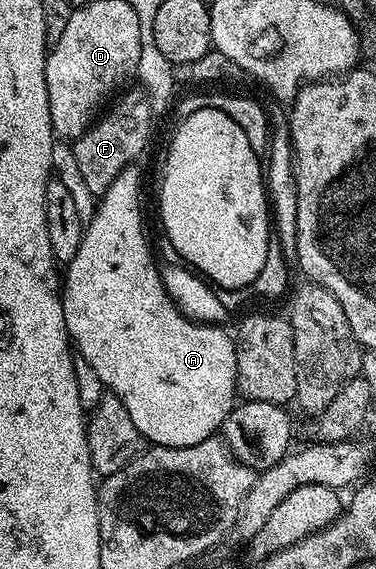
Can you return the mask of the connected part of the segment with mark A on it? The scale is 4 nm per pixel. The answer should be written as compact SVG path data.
M131 165L119 173L116 181L108 185L108 189L98 199L98 207L90 223L85 224L80 241L80 249L76 249L76 257L72 257L70 263L64 267L64 286L62 287L62 308L64 309L64 321L66 331L70 334L73 346L77 354L88 365L92 365L97 373L103 388L109 394L120 397L124 401L124 409L128 409L128 417L132 417L136 429L140 429L143 440L147 444L159 447L187 447L196 445L205 439L215 438L219 434L224 420L230 416L236 406L236 392L238 390L238 374L236 373L236 353L234 352L234 339L226 336L221 326L199 325L195 320L182 314L177 303L166 292L166 285L162 282L162 272L159 264L154 263L154 255L150 252L150 243L146 240L146 231L142 228L142 191L138 186L142 183L142 175L137 166Z

